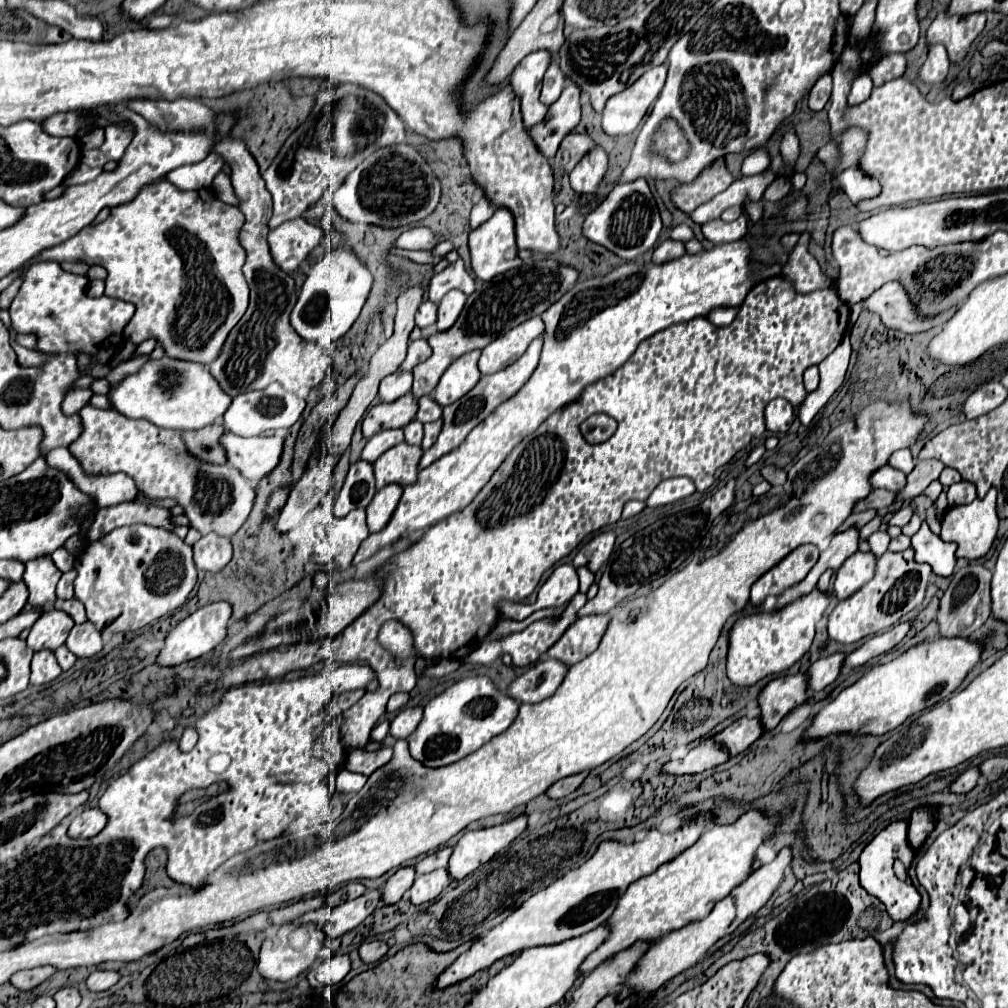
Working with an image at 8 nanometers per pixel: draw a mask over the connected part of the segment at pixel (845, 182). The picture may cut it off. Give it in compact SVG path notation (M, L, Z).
M848 167L842 173L838 173L840 187L848 193L852 203L858 203L864 197L874 197L880 193L880 185L874 183L874 179L868 179L858 167Z

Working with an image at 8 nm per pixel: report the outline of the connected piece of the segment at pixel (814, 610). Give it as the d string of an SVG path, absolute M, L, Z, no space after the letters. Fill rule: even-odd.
M814 587L808 595L798 597L782 609L754 611L750 615L738 617L728 633L728 679L734 685L750 687L768 675L776 675L790 669L810 649L814 639L814 627L832 601L836 601L832 593Z

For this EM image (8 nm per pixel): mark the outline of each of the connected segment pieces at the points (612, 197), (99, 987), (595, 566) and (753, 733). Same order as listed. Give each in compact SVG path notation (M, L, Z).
M636 179L630 183L616 185L608 193L604 203L600 203L600 207L584 219L582 231L590 241L604 245L608 251L616 253L626 261L636 259L638 255L644 255L650 247L654 247L662 231L662 219L646 179Z
M92 971L86 979L86 985L90 991L106 991L120 979L118 971Z
M602 531L596 537L592 537L586 545L580 547L580 551L574 557L574 567L588 567L592 573L596 573L602 563L610 557L612 547L614 547L614 531Z
M740 717L732 725L722 729L720 733L716 733L712 737L712 741L716 741L720 747L724 747L730 757L736 757L744 749L748 749L760 735L762 735L760 719Z

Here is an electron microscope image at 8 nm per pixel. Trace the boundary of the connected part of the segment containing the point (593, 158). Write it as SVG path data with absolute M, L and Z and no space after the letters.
M594 145L570 173L570 185L576 193L592 193L600 185L608 165L608 155L600 145Z

